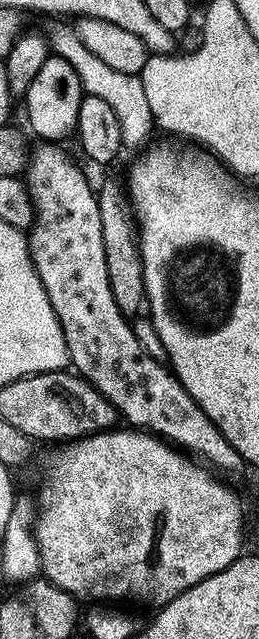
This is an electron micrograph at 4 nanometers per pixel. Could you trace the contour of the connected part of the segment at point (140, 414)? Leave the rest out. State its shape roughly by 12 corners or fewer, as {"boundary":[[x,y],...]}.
{"boundary":[[31,147],[28,254],[71,369],[129,427],[220,470],[239,452],[138,344],[97,191]]}

